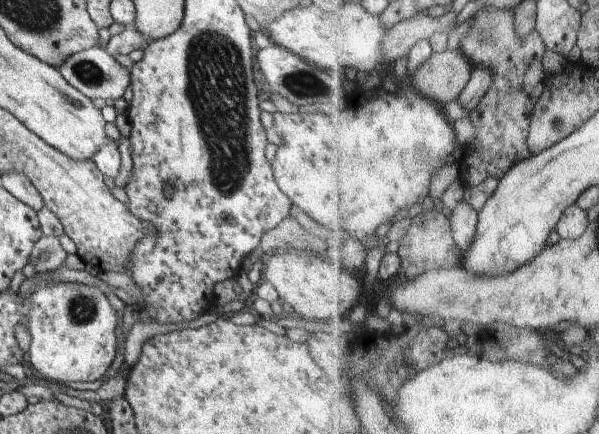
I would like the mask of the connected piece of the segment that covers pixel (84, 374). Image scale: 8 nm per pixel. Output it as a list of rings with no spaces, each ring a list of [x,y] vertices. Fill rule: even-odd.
[[[78,282],[57,283],[31,295],[28,330],[32,335],[29,361],[46,377],[60,384],[92,382],[103,378],[116,356],[117,315],[99,288]]]

